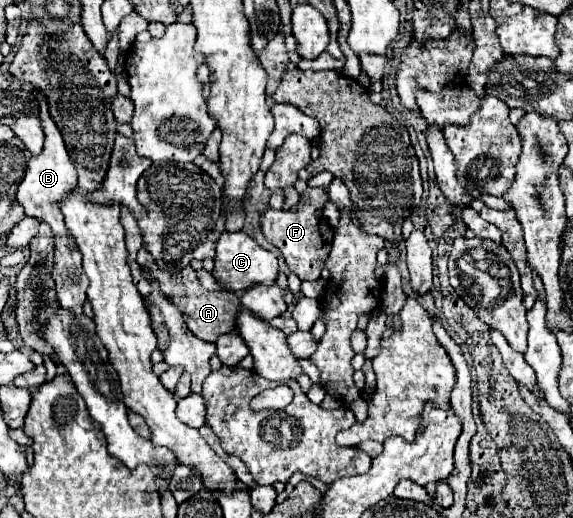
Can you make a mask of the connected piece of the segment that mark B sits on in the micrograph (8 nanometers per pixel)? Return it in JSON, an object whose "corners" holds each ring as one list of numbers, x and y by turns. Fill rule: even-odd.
{"corners":[[38,94,39,118,42,118,42,126,44,126,44,134,46,134,46,142,44,142,44,150,38,156,32,156,28,162,28,170,24,180,18,186,16,198,18,202,24,206,26,214,32,214,34,218,38,218,40,222,46,222,52,230,54,238,62,238,68,236,68,230,64,226,64,216,60,212,58,200,70,196,76,186,78,186,78,176,76,176,76,168,70,162,68,150,64,146,64,140,60,136,60,130,56,128,56,124,52,122,50,114,48,114,48,103,44,100,42,94]]}

